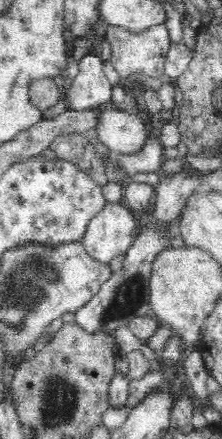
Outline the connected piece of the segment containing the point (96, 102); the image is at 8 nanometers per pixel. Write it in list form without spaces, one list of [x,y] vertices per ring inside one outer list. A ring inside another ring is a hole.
[[[87,54],[72,72],[68,101],[71,110],[83,111],[109,102],[112,85],[103,74],[100,56]]]

